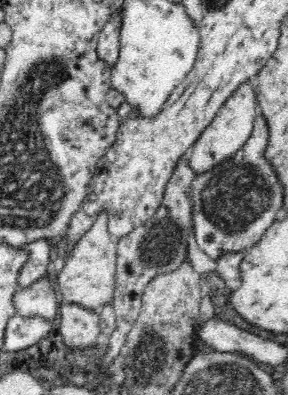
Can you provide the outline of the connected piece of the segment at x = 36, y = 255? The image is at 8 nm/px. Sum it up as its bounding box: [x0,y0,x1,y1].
[17,239,54,288]

